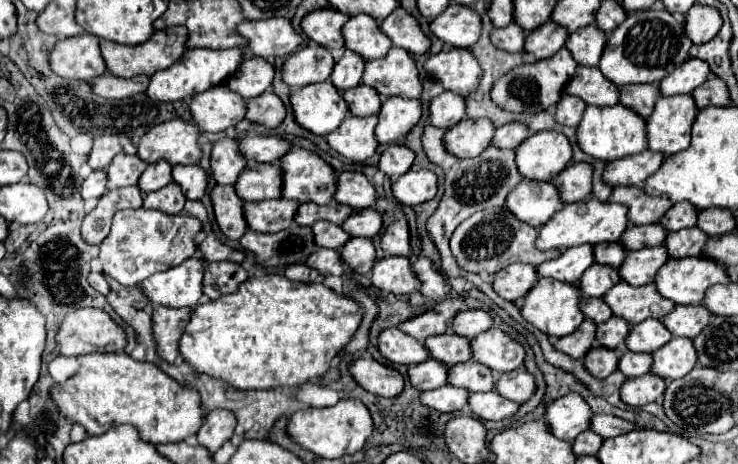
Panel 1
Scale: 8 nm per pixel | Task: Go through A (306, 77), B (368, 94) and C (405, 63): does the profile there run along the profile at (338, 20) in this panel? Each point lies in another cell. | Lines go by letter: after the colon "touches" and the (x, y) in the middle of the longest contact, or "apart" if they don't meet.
A: touches (320, 44)
B: apart
C: apart

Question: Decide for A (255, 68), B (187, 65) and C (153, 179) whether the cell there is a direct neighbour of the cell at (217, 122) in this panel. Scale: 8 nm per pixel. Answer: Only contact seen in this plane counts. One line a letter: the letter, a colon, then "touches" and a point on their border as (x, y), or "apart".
A: touches (235, 91)
B: touches (206, 90)
C: apart

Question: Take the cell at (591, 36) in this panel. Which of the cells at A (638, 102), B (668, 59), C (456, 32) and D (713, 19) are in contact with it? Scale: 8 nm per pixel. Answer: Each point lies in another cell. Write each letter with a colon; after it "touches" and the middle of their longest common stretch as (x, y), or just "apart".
A: apart
B: touches (603, 50)
C: apart
D: apart

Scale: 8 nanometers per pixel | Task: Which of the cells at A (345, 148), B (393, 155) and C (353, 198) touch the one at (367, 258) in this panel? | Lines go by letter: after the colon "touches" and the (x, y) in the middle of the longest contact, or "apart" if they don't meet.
A: apart
B: apart
C: apart

